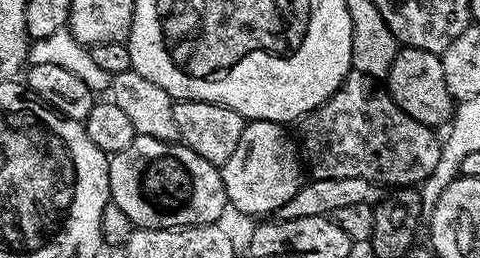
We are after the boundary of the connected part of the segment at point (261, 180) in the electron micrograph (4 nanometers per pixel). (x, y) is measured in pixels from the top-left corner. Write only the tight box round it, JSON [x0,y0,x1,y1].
[220,121,304,214]

